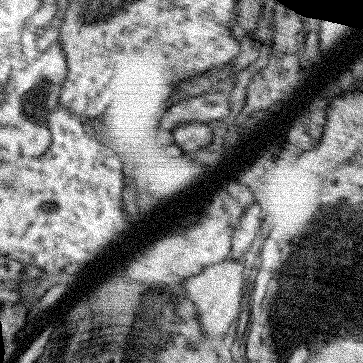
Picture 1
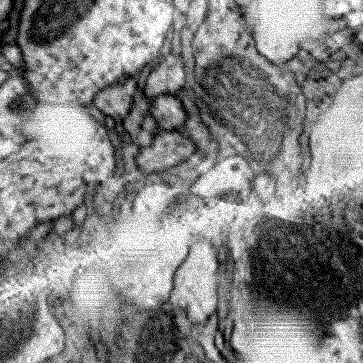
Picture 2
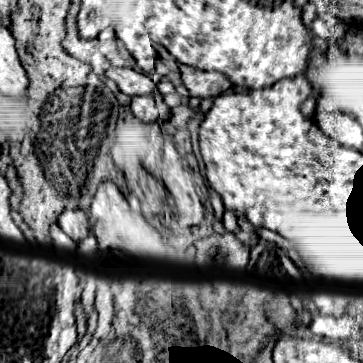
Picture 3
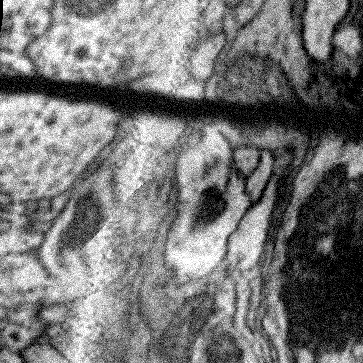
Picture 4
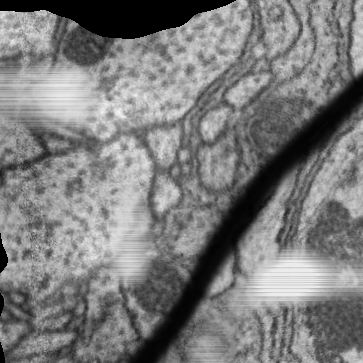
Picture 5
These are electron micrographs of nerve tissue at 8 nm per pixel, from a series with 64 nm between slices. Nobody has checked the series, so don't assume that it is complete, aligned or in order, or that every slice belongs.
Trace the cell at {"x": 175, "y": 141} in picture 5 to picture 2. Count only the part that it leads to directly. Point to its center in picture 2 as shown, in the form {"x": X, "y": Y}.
{"x": 116, "y": 104}

